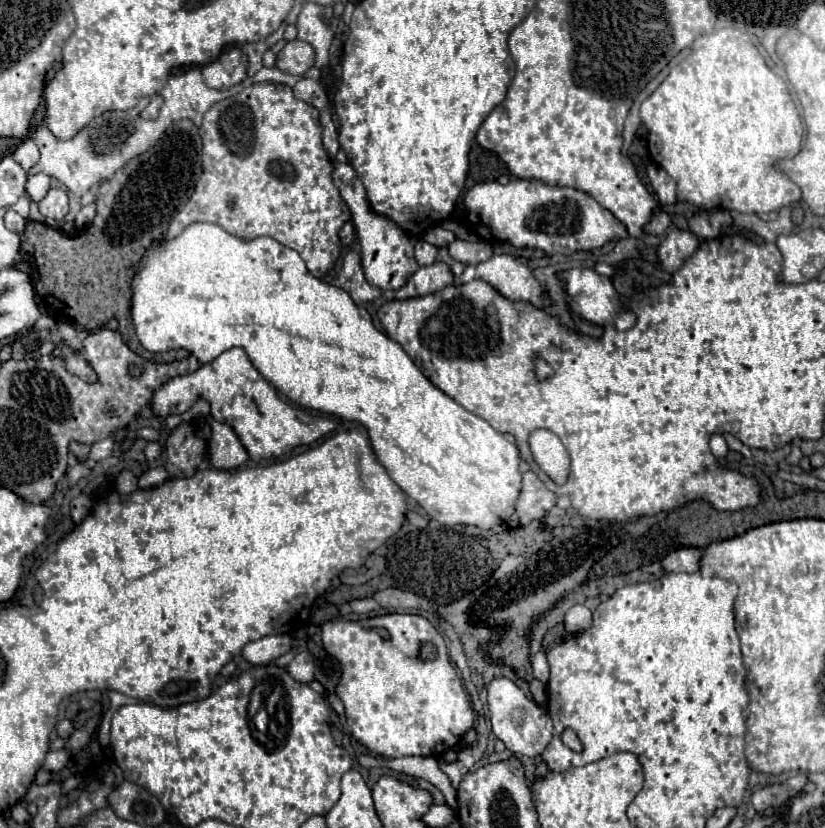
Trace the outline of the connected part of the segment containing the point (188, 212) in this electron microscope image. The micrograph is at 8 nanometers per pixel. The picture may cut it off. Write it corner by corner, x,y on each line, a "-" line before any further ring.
251,84
209,108
203,116
201,140
203,174
185,208
169,224
167,236
177,236
193,222
213,222
243,240
259,236
275,238
283,246
299,252
313,276
323,278
335,268
341,256
337,232
351,218
351,212
331,180
331,158
321,144
319,112
315,108
295,100
293,90
285,84

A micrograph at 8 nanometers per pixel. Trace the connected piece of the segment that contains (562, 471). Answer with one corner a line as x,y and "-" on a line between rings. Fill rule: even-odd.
537,430
529,438
529,446
533,452
535,462
539,468
555,482
565,484
569,476
569,462
567,462
567,450
559,438
547,438
545,430

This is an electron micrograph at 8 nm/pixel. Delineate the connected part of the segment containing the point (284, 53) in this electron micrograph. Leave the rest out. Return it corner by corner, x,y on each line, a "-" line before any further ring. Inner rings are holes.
291,40
285,44
285,48
277,54
277,62
275,66
281,72
287,74
299,74
303,76
315,62
315,52
313,48
303,42
303,40

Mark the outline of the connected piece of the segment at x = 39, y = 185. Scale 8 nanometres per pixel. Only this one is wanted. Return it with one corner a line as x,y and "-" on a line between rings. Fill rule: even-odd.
33,174
33,176
29,176
29,180
25,184
25,190
33,202
43,200
43,196
49,192
49,188
51,188
51,176
47,176
47,174

